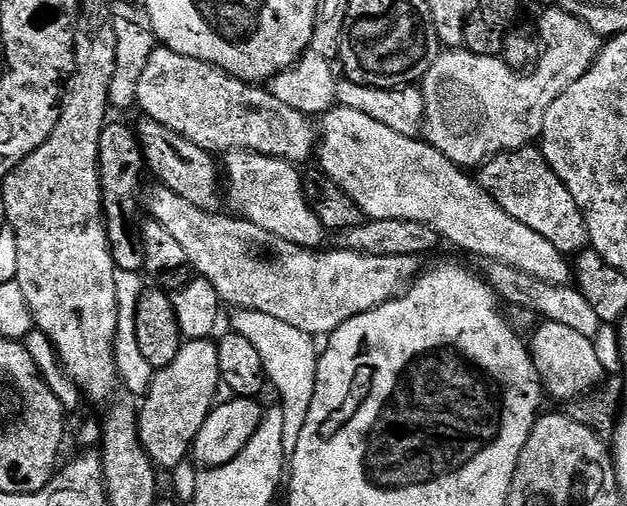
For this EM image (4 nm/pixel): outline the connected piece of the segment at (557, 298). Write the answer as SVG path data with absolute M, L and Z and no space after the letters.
M488 262L486 267L485 278L504 304L516 303L524 312L535 310L546 322L569 325L569 329L577 329L577 333L593 340L600 338L599 330L604 330L605 325L597 317L593 305L589 305L589 301L585 301L585 297L574 286L554 287L500 263Z

